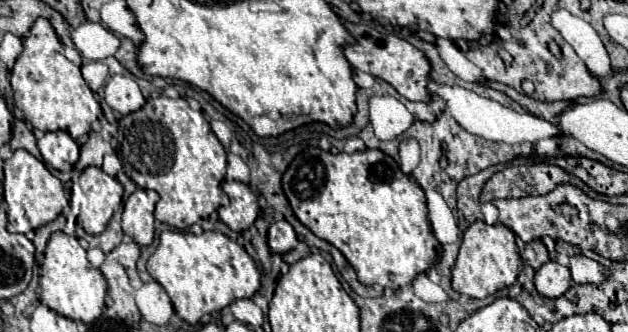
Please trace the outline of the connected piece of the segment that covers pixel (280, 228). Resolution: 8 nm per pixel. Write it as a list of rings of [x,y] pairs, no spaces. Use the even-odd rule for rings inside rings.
[[[277,221],[277,223],[273,223],[273,225],[269,227],[267,237],[269,237],[269,247],[271,247],[271,251],[273,251],[273,253],[279,253],[279,255],[295,249],[297,243],[299,243],[293,227],[291,227],[287,221]]]

